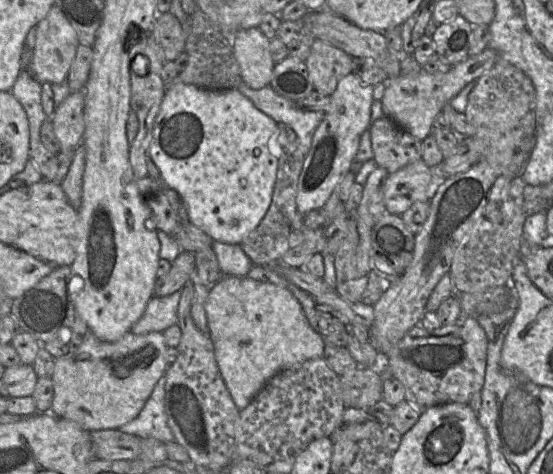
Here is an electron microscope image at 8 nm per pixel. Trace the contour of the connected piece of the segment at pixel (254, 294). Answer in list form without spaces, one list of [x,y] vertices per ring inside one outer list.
[[[223,276],[210,290],[205,311],[218,368],[240,411],[252,402],[277,373],[296,368],[308,360],[323,357],[324,337],[311,328],[300,303],[286,288],[246,276]]]

